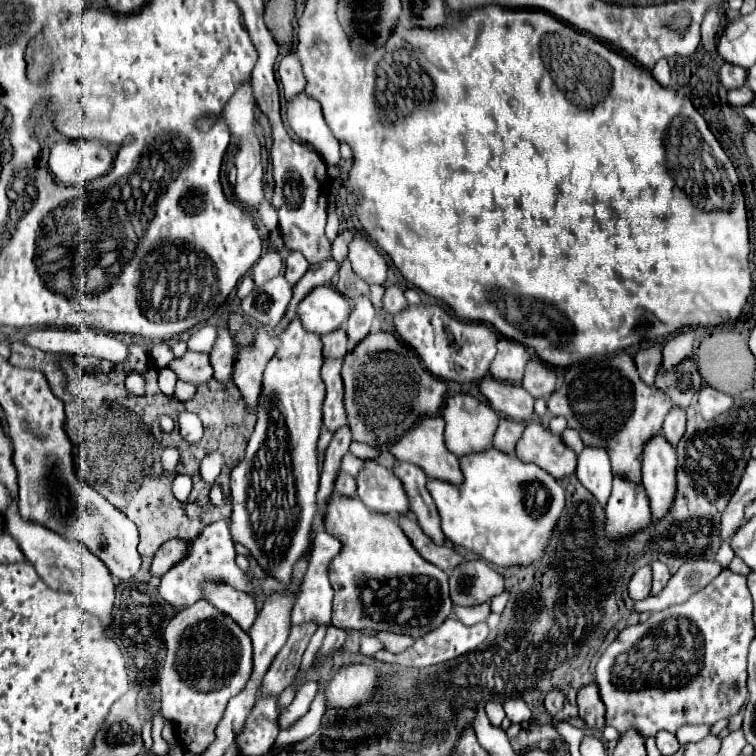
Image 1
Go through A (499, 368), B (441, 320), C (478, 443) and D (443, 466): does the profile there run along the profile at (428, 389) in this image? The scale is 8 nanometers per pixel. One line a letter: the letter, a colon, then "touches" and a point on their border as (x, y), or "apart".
A: apart
B: touches (421, 360)
C: touches (442, 402)
D: touches (410, 429)

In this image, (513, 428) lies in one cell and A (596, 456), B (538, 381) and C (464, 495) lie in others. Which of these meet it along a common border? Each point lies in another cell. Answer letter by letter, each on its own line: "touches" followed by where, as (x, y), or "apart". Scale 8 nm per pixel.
A: apart
B: apart
C: touches (501, 450)

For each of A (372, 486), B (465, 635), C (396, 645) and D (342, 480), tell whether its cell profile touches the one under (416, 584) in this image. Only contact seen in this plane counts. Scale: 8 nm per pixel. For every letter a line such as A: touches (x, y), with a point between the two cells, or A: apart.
A: touches (372, 509)
B: touches (433, 629)
C: touches (397, 633)
D: touches (344, 495)

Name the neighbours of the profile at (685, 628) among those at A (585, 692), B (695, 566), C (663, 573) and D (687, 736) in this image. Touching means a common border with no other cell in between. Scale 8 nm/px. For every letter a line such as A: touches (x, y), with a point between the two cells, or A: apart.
A: touches (603, 702)
B: touches (690, 597)
C: apart
D: touches (693, 724)

